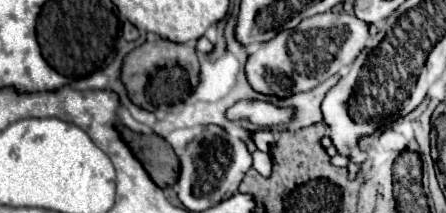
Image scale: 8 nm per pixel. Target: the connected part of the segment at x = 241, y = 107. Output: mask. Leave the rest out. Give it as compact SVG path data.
M240 101L234 107L228 109L228 119L250 119L260 127L272 127L278 123L290 121L290 111L288 109L278 109L276 105L270 103L250 103L250 101Z

